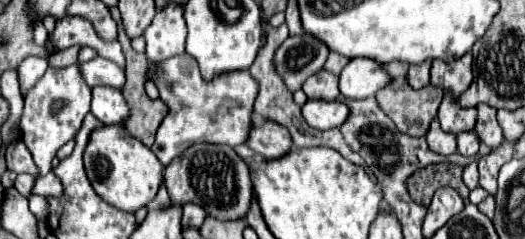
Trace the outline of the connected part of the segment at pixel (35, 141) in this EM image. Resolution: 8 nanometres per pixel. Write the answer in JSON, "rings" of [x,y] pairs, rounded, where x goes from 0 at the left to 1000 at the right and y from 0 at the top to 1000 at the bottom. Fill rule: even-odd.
{"rings":[[[133,272],[122,289],[91,280],[84,322],[50,389],[46,414],[46,473],[42,473],[42,590],[53,607],[65,682],[78,732],[88,732],[99,711],[99,665],[107,657],[107,632],[141,565],[149,556],[160,481],[171,464],[171,364],[164,339],[156,339],[156,305],[149,305],[149,272]],[[107,414],[118,414],[126,439],[114,473],[99,473],[99,431]]]}

